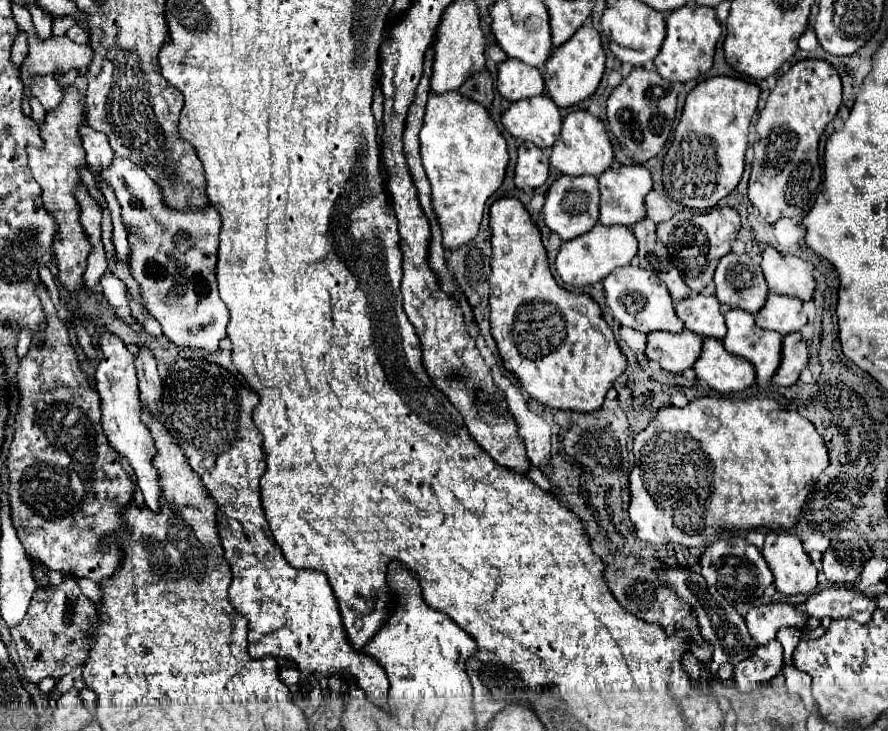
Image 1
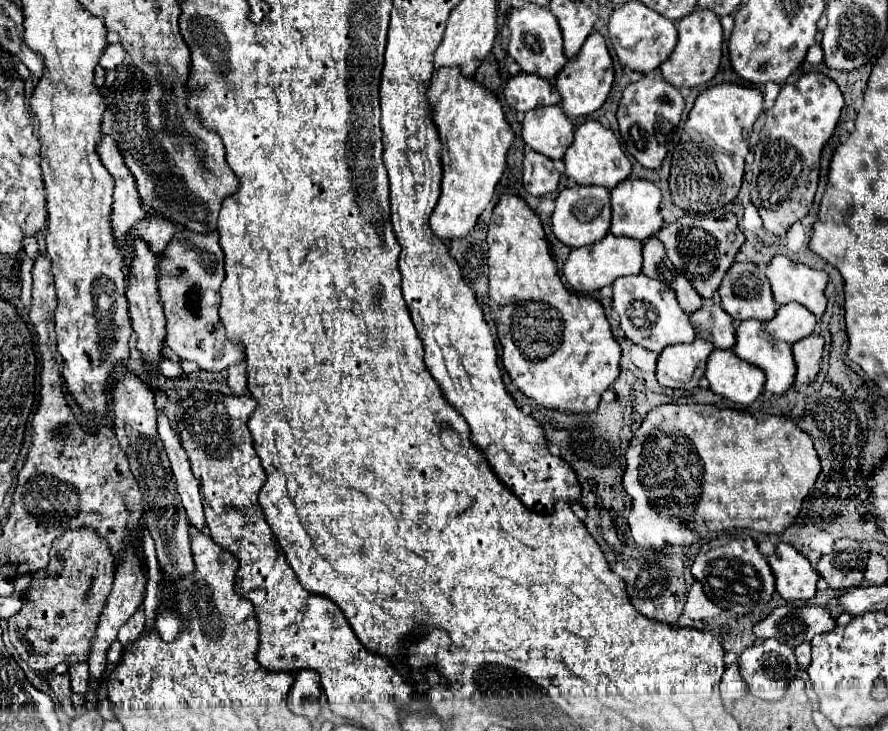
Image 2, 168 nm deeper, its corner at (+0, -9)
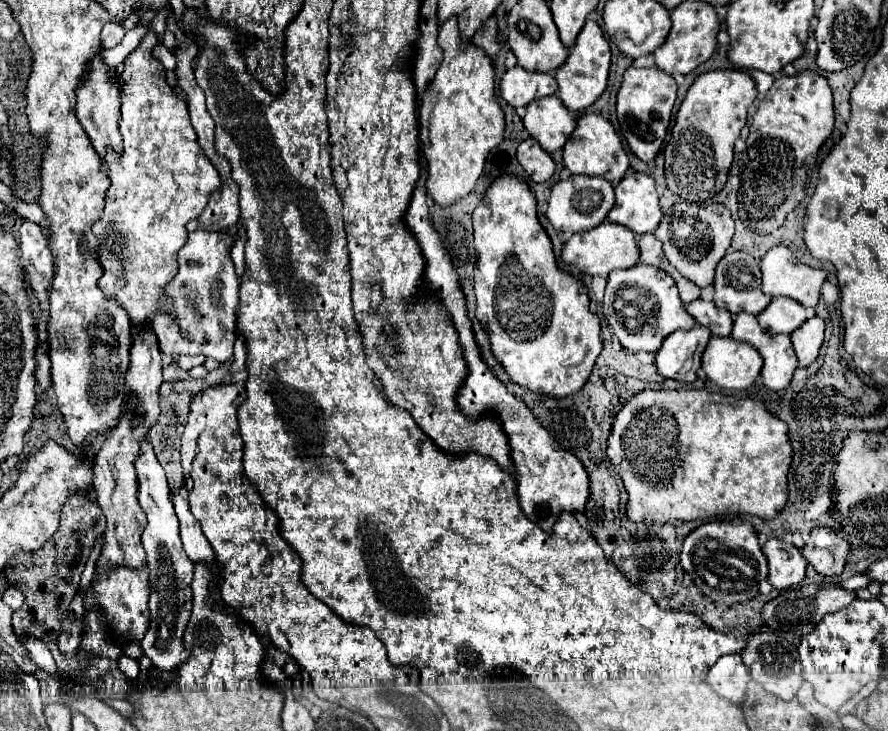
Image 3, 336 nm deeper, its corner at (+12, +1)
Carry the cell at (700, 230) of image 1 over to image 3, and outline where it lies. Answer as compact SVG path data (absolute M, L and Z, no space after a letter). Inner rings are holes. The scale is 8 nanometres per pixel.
M679 202L665 212L655 236L663 242L667 260L699 288L705 288L715 278L715 266L725 256L731 246L735 232L735 222L731 212L723 204L697 204L697 202Z

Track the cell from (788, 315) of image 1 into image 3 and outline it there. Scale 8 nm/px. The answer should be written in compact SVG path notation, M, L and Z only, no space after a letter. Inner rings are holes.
M773 298L757 318L761 328L765 332L769 330L769 334L791 334L807 320L807 312L797 300Z

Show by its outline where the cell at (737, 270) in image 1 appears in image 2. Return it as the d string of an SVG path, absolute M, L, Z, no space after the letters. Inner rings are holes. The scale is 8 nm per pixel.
M735 262L727 270L719 286L719 296L723 310L735 320L755 318L767 322L777 310L769 280L751 262Z

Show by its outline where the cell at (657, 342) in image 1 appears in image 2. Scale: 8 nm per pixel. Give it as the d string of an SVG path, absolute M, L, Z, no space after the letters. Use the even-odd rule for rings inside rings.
M695 338L691 344L667 346L657 358L657 380L667 388L693 390L705 372L713 344Z

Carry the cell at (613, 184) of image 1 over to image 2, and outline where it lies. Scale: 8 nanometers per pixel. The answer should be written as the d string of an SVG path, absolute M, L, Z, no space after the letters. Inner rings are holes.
M627 178L619 182L611 190L611 228L609 232L615 236L629 236L635 240L645 240L647 236L653 236L663 226L663 220L659 216L659 202L661 202L661 192L653 182L641 180L641 178Z

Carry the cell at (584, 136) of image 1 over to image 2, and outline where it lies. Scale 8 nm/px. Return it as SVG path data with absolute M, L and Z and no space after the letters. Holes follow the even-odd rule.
M587 120L581 126L577 126L575 140L567 148L563 162L565 162L565 174L581 186L591 184L591 186L605 186L611 190L631 174L629 158L619 148L619 140L611 130L603 128L597 120Z

